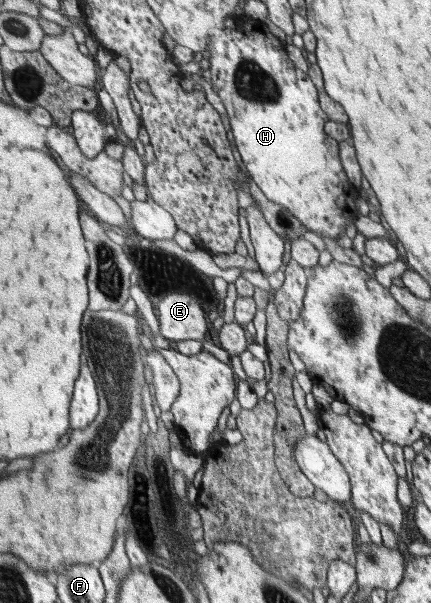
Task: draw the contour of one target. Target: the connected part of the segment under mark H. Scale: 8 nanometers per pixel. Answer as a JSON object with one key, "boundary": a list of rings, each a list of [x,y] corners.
{"boundary":[[[249,16],[237,18],[236,21],[235,30],[211,29],[210,42],[205,50],[210,55],[210,80],[226,109],[241,163],[266,196],[291,211],[307,229],[319,236],[338,238],[344,235],[345,225],[354,222],[359,214],[359,191],[349,184],[340,156],[340,141],[326,132],[330,116],[323,111],[317,86],[307,73],[291,61],[285,51],[285,43],[274,37],[265,23]]]}

